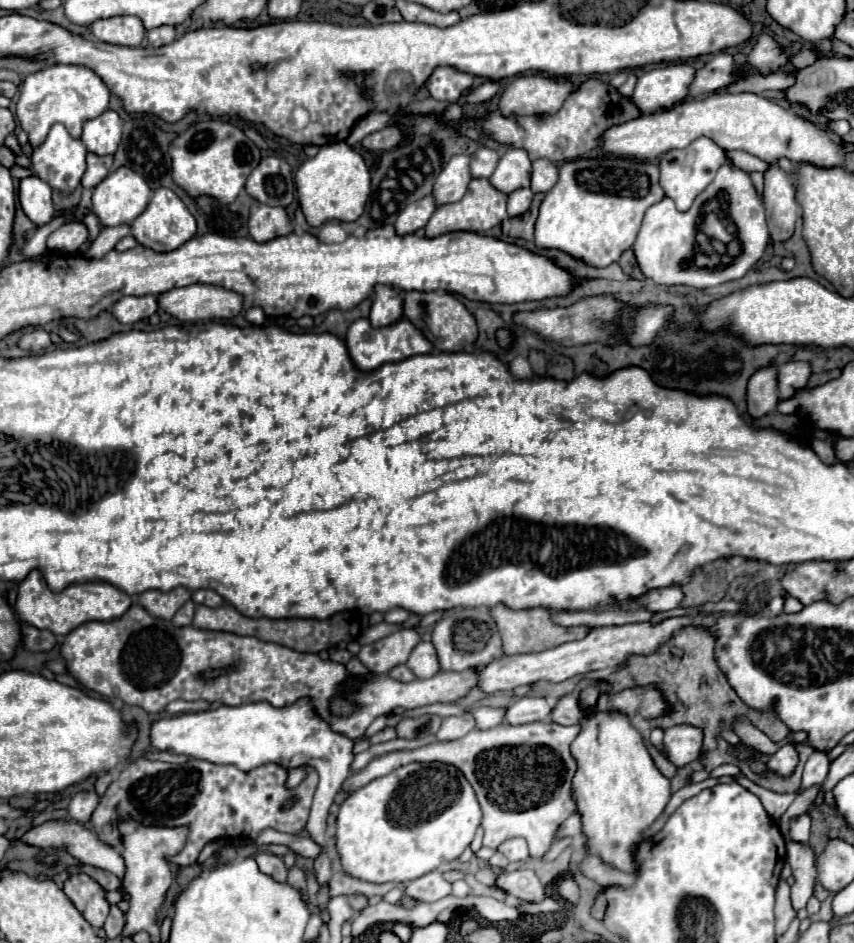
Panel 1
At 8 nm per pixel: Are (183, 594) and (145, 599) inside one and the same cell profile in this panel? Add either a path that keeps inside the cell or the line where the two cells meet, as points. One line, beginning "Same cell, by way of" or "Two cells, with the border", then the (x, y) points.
Same cell, by way of (168, 611)

